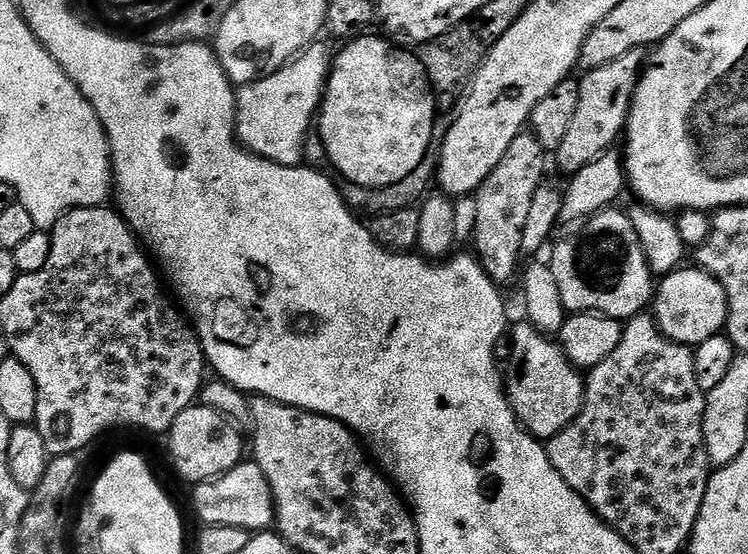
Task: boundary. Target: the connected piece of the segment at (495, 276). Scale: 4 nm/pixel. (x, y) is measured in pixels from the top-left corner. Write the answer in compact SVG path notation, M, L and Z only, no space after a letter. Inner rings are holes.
M531 131L521 132L514 138L514 142L510 142L510 150L506 150L502 162L498 162L496 169L484 179L482 186L474 193L474 201L476 200L476 225L472 228L472 240L476 243L474 252L480 265L484 268L485 274L497 286L505 286L504 284L510 283L515 276L517 279L518 273L521 271L522 230L526 230L526 217L530 214L530 206L534 206L534 194L538 190L538 186L545 183L546 180L544 156L546 156L546 150L542 146L542 142L538 142L538 138L533 136Z

